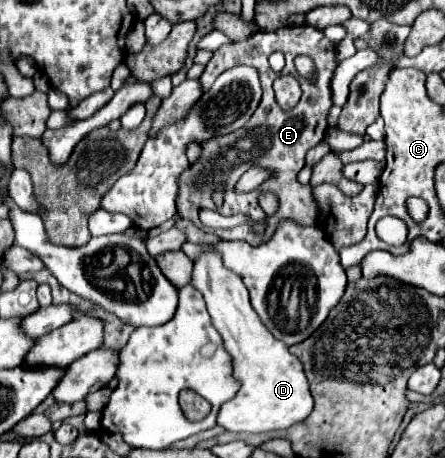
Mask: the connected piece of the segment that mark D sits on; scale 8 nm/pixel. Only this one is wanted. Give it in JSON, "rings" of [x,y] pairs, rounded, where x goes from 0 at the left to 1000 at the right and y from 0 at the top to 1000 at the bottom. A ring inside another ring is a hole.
{"rings":[[[456,552],[438,566],[434,614],[465,662],[479,714],[501,736],[506,766],[524,784],[524,823],[542,836],[533,862],[497,884],[488,928],[519,945],[600,945],[631,941],[681,919],[703,893],[703,867],[676,788],[649,771],[649,758],[618,740],[578,692],[560,662],[546,614],[515,592],[488,552]]]}

